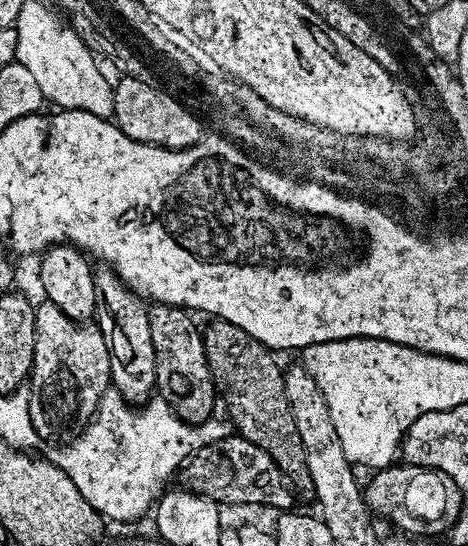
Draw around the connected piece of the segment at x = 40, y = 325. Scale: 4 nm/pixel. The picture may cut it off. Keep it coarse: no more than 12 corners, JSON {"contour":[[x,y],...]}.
{"contour":[[47,300],[28,379],[42,441],[71,442],[111,383],[99,325]]}

